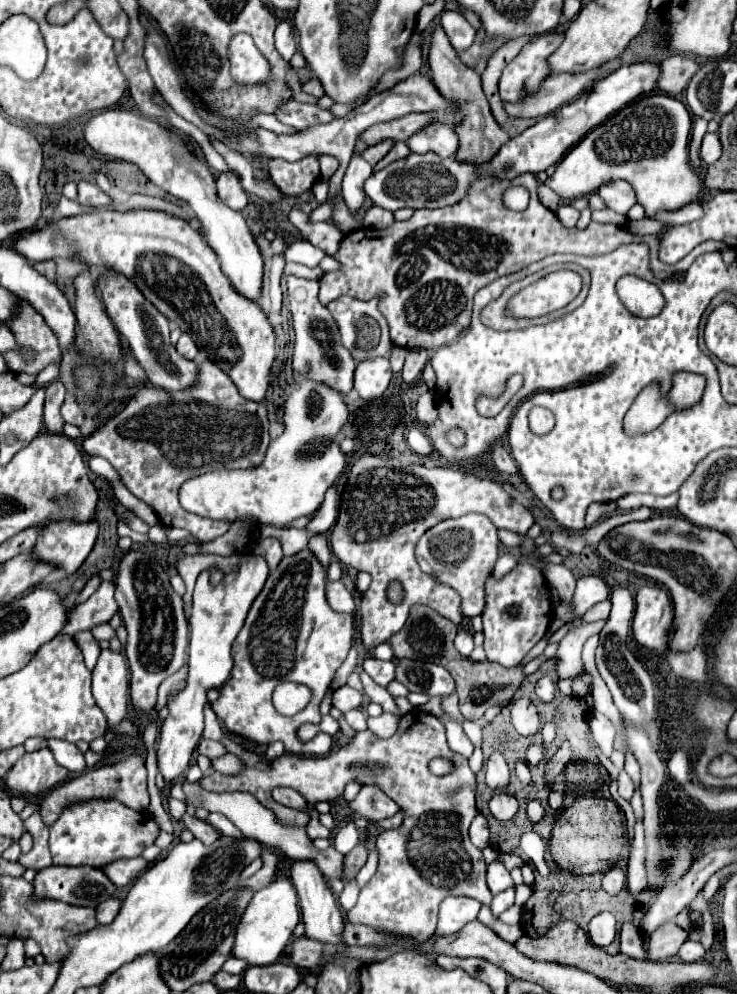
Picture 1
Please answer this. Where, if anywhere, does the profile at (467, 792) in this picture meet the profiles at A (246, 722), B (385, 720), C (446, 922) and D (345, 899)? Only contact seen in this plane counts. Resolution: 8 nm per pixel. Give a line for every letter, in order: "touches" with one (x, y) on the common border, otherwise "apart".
A: touches (308, 756)
B: touches (387, 737)
C: touches (453, 896)
D: touches (355, 903)

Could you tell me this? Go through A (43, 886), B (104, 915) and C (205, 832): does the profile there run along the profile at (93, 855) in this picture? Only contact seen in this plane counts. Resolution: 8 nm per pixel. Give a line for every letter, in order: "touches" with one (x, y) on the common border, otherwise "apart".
A: touches (76, 866)
B: apart
C: apart

